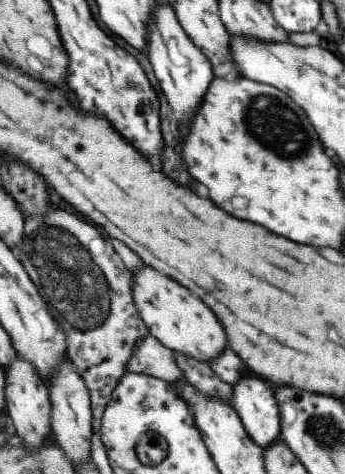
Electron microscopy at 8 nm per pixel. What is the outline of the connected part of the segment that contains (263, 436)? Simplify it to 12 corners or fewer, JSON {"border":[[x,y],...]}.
{"border":[[250,369],[230,401],[262,449],[280,438],[271,386]]}

